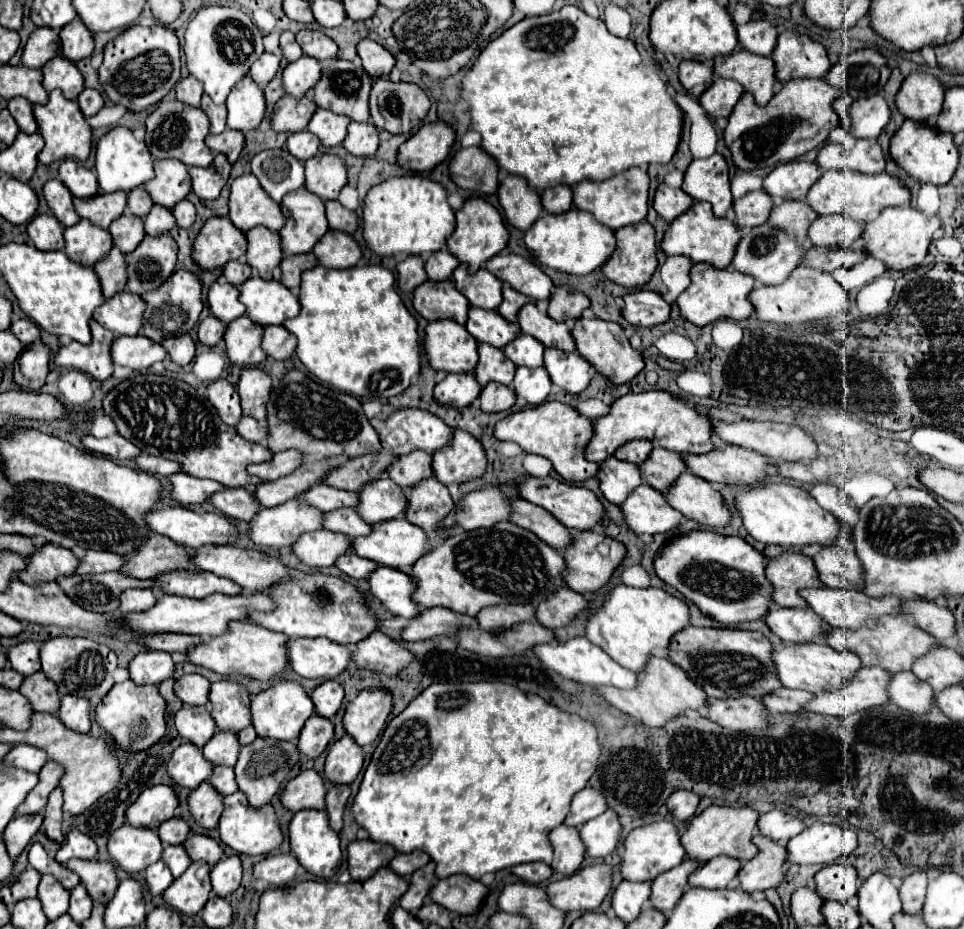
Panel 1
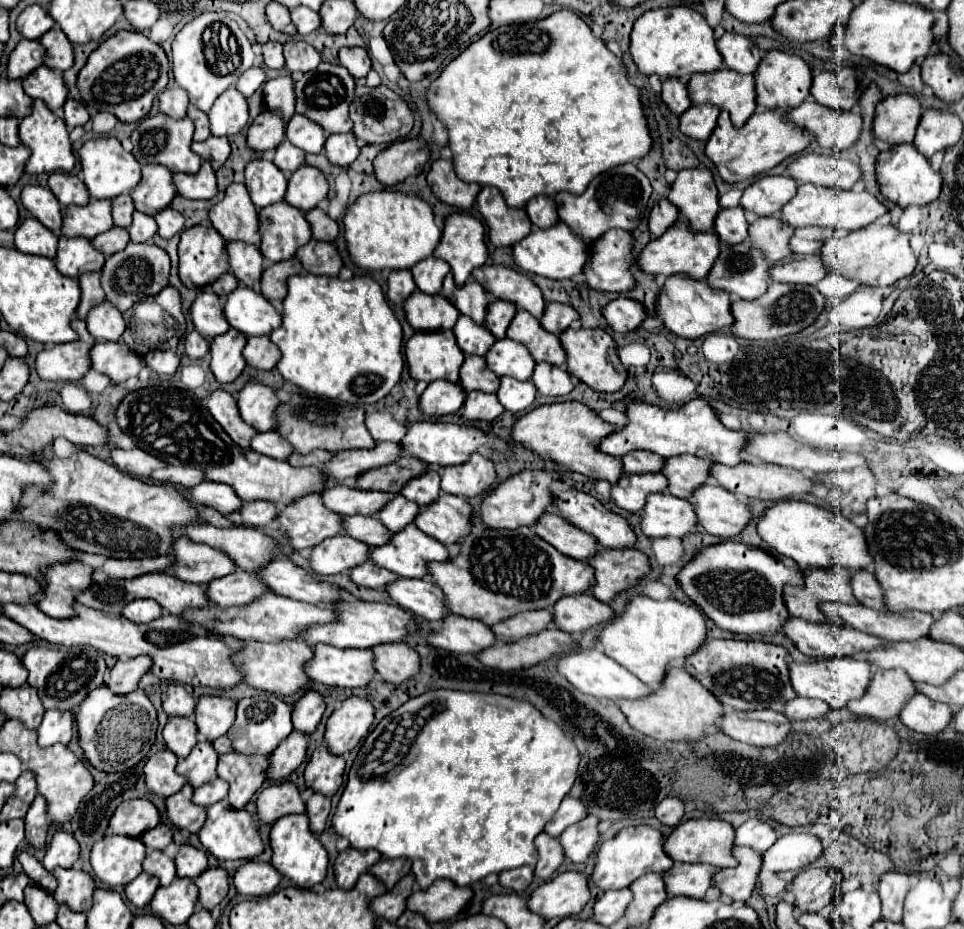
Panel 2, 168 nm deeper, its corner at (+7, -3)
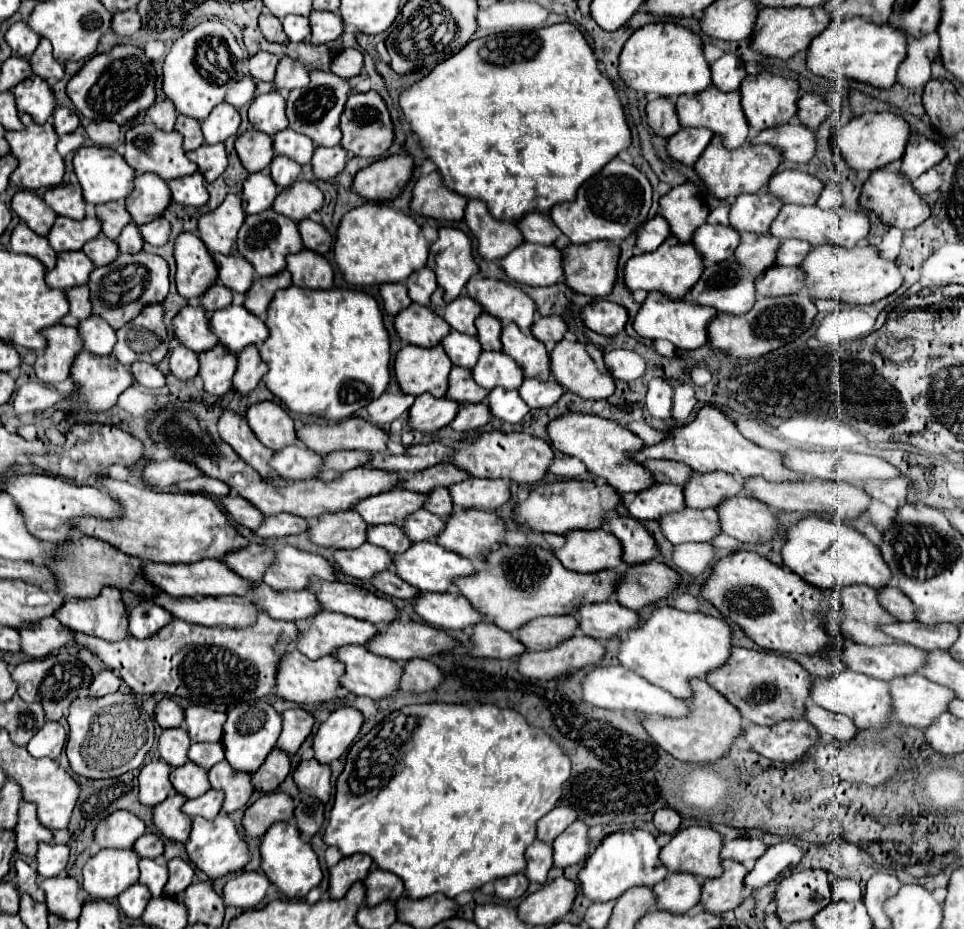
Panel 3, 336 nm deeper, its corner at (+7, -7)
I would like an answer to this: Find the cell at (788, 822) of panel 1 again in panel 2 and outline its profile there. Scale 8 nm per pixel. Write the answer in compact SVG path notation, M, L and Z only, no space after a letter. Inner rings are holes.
M753 817L737 829L735 845L745 845L755 849L757 853L765 853L777 841L777 837L777 831L769 823L761 821L759 817Z

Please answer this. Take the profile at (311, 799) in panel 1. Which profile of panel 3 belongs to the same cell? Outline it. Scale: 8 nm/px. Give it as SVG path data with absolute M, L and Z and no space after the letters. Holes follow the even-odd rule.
M275 791L261 795L243 815L243 831L247 837L261 837L273 823L293 819L293 801L287 793Z

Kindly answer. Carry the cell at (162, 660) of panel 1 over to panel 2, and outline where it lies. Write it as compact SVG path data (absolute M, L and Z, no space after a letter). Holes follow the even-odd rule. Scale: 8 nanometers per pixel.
M139 655L133 659L119 659L111 669L111 677L107 685L117 695L127 695L139 687L139 681L151 669L151 657Z

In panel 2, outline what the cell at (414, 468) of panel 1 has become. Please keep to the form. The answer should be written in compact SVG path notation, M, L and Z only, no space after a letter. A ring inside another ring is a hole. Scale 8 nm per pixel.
M429 467L425 473L421 473L419 477L413 477L409 479L403 489L401 489L401 495L407 497L409 501L415 501L417 505L425 507L429 505L431 501L435 501L441 493L441 487L439 487L439 473L437 473L437 467Z

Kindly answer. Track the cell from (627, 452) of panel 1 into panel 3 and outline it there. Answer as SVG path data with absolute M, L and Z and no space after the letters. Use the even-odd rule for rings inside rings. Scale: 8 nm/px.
M647 461L645 467L653 473L657 483L673 483L673 485L683 487L693 475L693 469L677 461Z

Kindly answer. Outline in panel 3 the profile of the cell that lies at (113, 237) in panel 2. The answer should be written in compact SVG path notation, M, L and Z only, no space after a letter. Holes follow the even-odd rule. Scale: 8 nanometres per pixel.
M99 235L97 239L89 241L89 243L83 247L83 251L87 253L87 257L89 257L97 267L109 265L109 263L111 263L113 259L117 259L117 255L119 255L117 243L111 241L111 239L107 239L105 235Z

